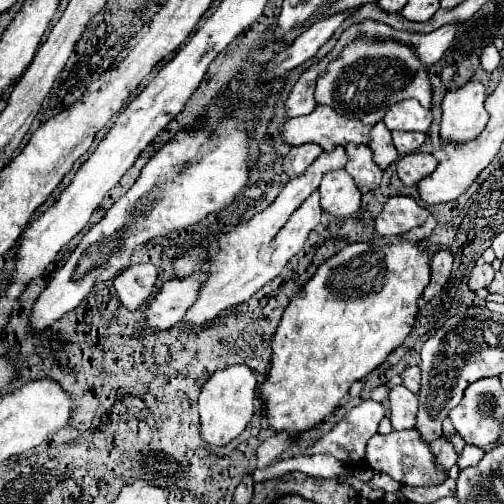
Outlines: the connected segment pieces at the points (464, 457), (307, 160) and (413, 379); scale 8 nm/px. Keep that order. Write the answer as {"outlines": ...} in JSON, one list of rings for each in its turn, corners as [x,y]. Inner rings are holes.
{"outlines":[[[[467,444],[467,446],[463,448],[463,452],[459,454],[459,460],[457,460],[457,464],[459,464],[459,468],[473,466],[473,464],[477,464],[477,462],[479,462],[479,458],[483,458],[483,454],[485,454],[485,452],[483,452],[481,448]]],[[[305,144],[305,146],[295,146],[289,150],[289,154],[283,158],[283,172],[289,178],[297,178],[301,176],[307,166],[317,158],[317,154],[321,154],[321,146],[313,146],[313,144]]],[[[419,366],[405,368],[405,370],[401,372],[401,378],[403,378],[403,386],[409,388],[413,394],[417,394],[417,390],[419,390],[419,380],[421,380],[421,370],[419,370]]]]}

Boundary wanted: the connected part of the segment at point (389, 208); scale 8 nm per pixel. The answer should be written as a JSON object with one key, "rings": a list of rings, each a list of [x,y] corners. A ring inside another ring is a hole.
{"rings":[[[395,196],[383,204],[381,214],[375,218],[375,230],[379,236],[399,236],[421,226],[427,218],[429,210],[419,206],[415,198]]]}

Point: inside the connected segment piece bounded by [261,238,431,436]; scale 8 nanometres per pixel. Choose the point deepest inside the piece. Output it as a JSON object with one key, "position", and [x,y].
{"position":[357,308]}

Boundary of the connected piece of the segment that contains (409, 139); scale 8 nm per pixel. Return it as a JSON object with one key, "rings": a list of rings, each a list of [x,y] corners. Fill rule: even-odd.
{"rings":[[[391,132],[393,134],[393,144],[397,148],[397,152],[401,156],[411,154],[415,150],[421,148],[421,144],[425,142],[425,134],[423,132]]]}

